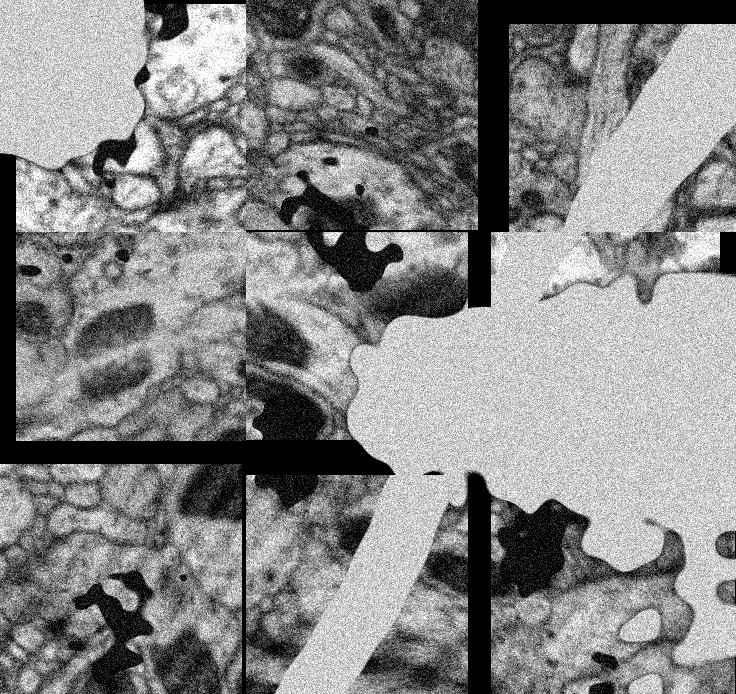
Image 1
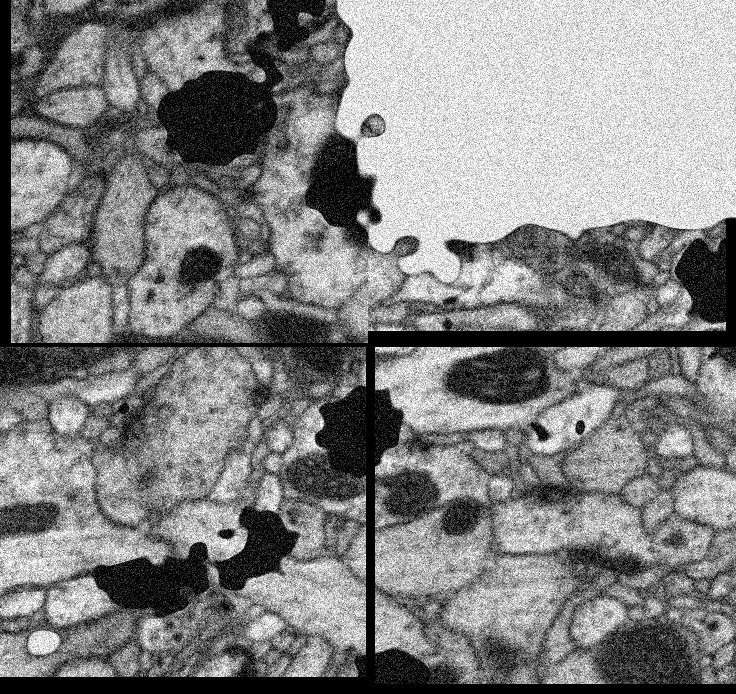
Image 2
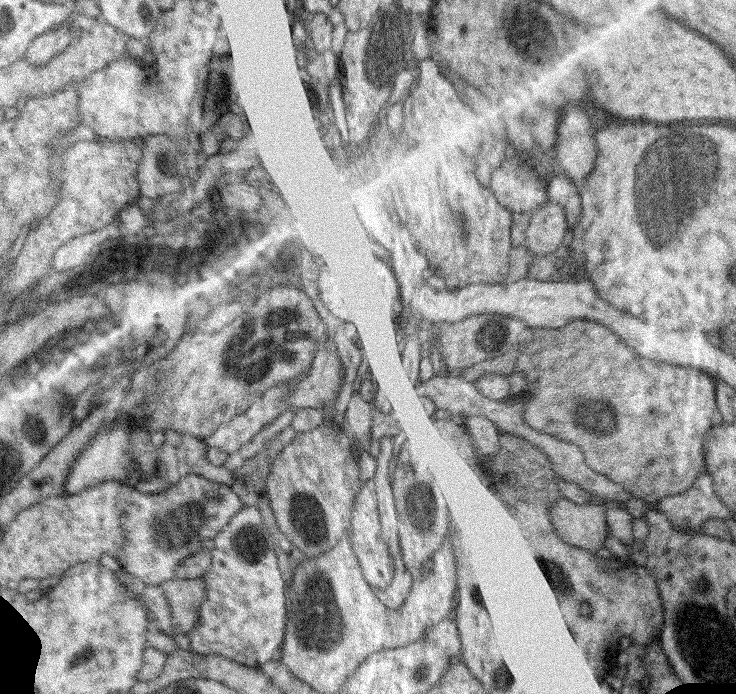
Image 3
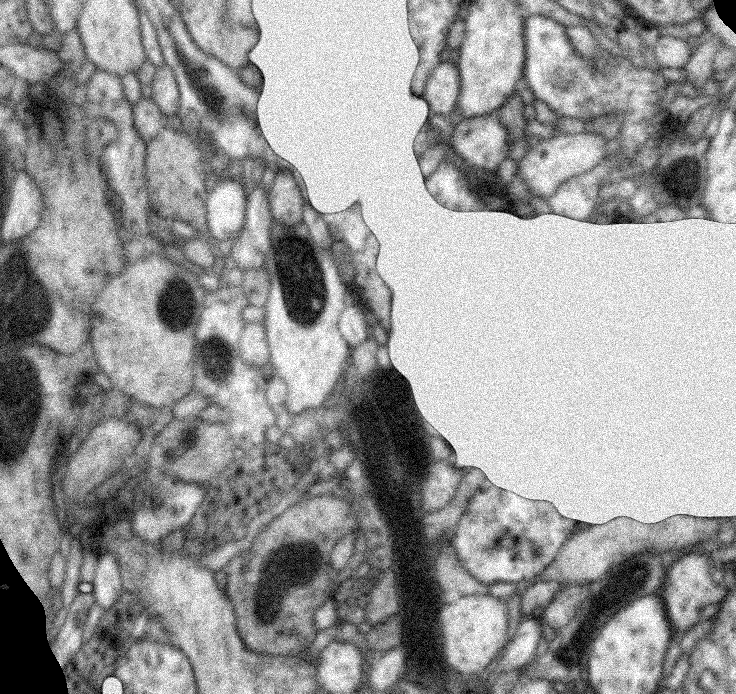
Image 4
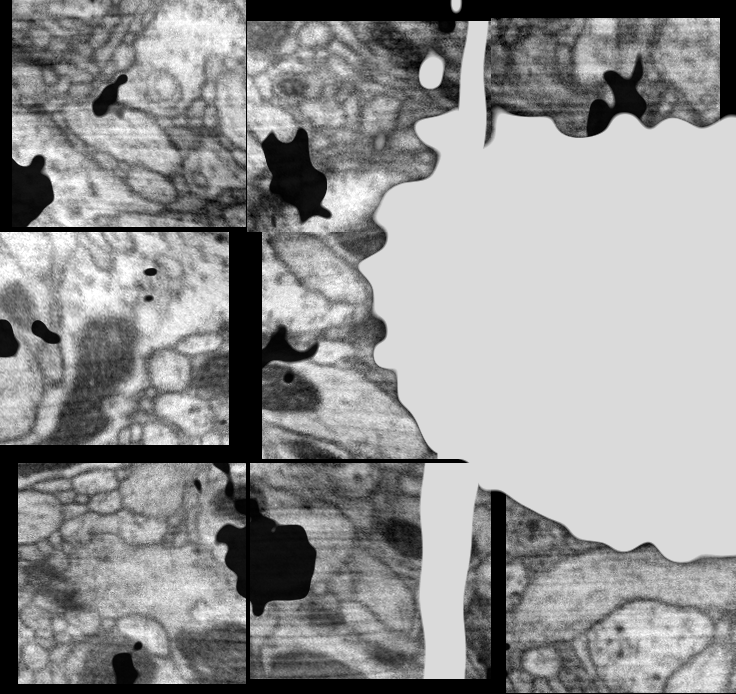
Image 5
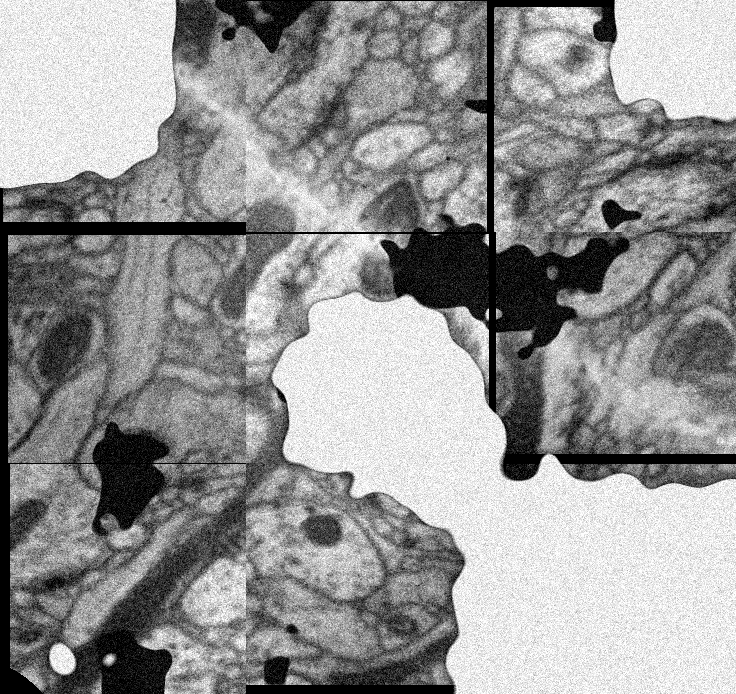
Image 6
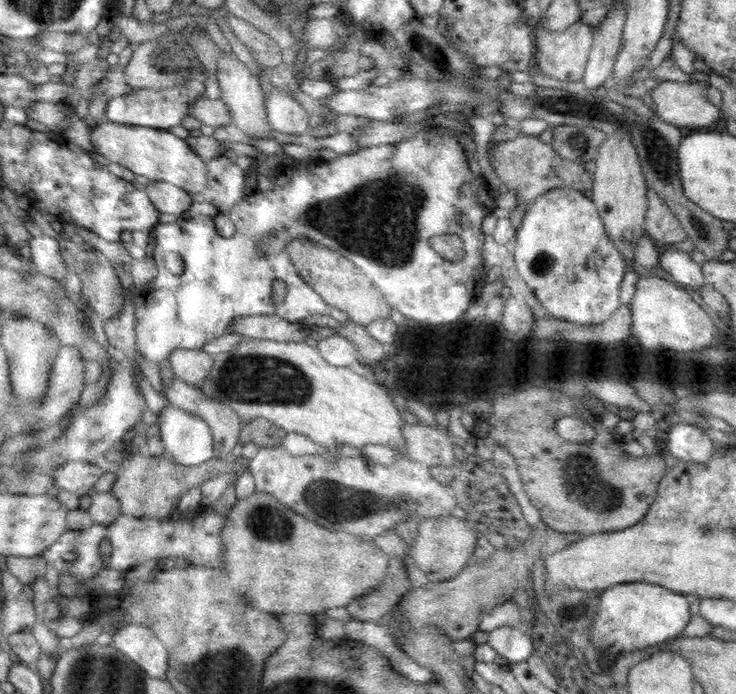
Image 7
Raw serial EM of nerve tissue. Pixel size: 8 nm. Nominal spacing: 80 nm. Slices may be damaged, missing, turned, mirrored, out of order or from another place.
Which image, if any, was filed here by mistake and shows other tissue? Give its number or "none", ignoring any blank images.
3

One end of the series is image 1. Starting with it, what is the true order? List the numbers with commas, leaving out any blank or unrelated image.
1, 5, 4, 7, 6, 2

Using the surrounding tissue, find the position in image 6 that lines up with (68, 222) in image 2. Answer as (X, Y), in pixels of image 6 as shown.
(275, 651)

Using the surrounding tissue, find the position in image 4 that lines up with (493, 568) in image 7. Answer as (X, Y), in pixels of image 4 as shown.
(178, 510)

